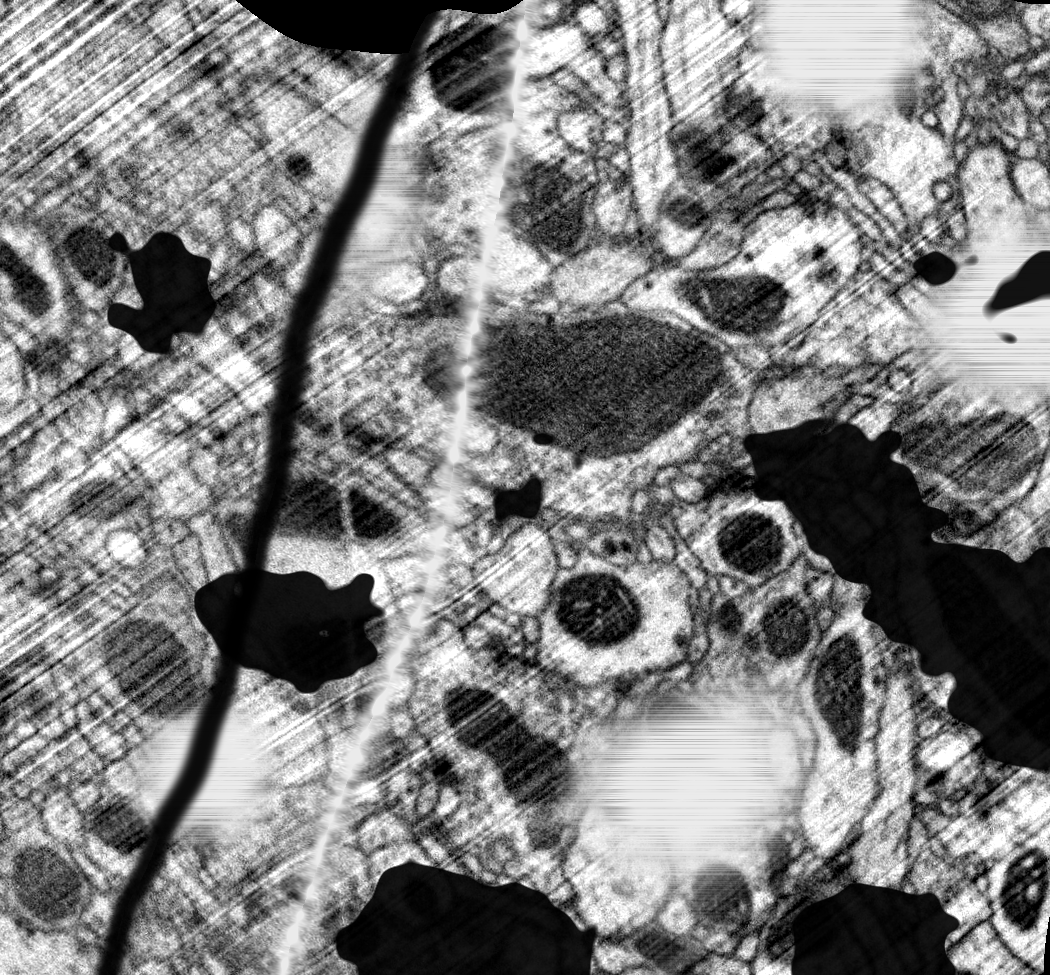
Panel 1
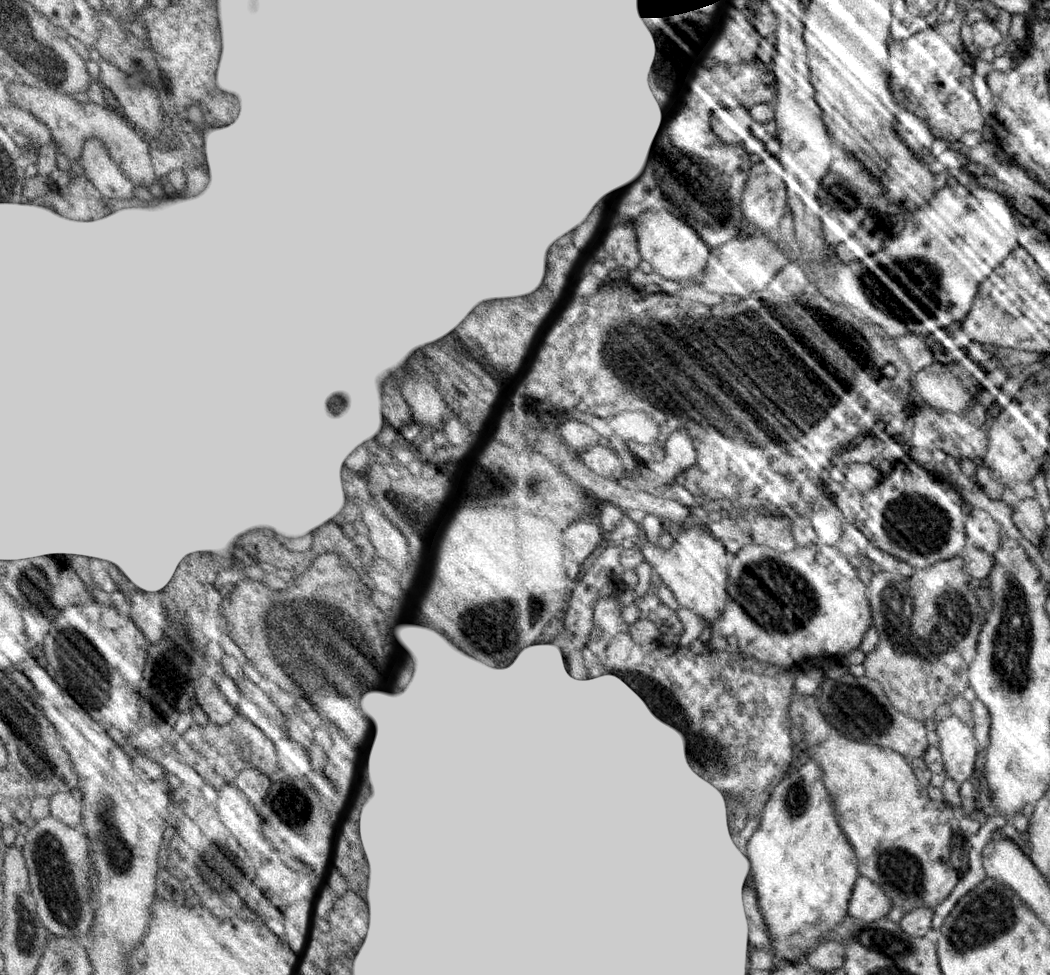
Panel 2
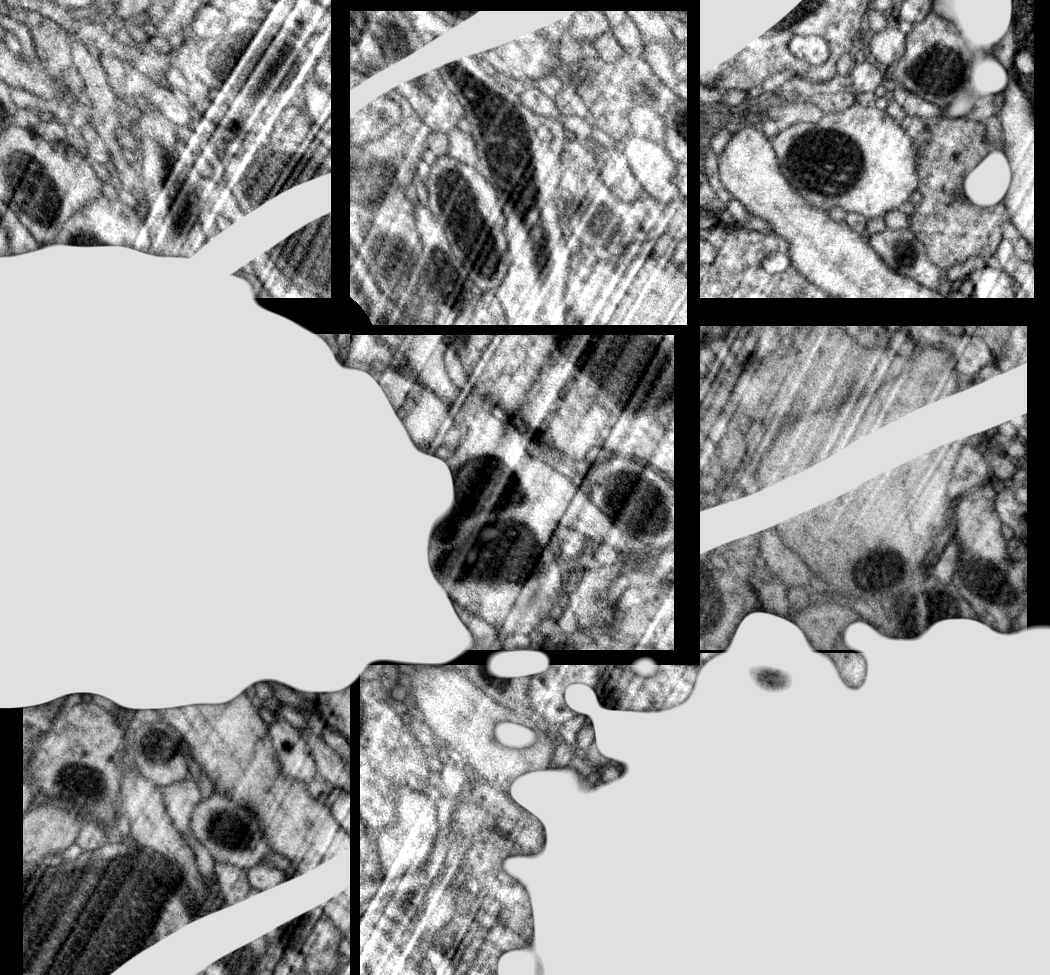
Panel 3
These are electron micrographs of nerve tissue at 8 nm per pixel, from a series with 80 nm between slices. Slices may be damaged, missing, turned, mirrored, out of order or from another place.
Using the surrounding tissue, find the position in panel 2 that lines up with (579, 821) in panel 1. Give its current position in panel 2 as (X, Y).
(763, 810)

